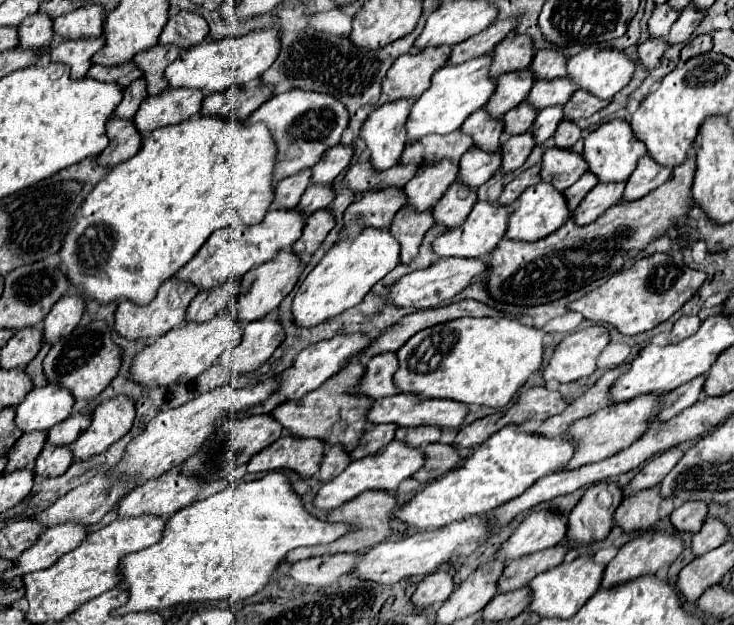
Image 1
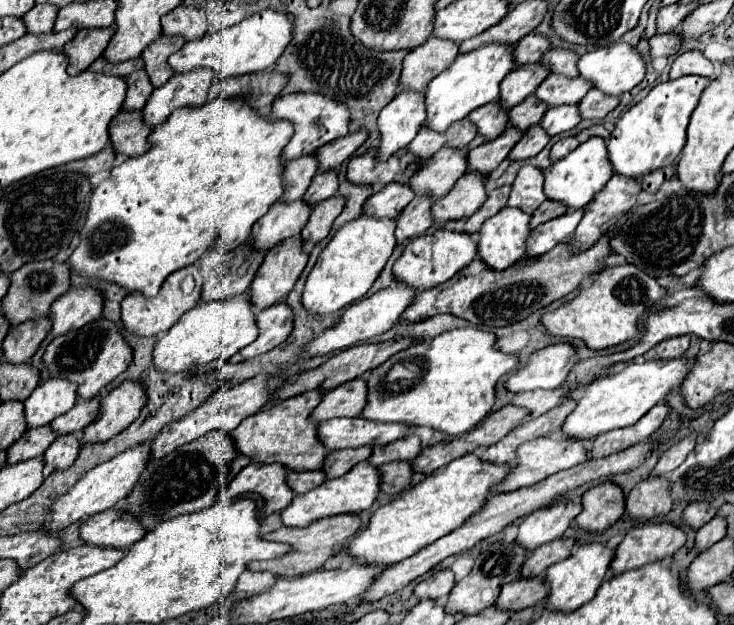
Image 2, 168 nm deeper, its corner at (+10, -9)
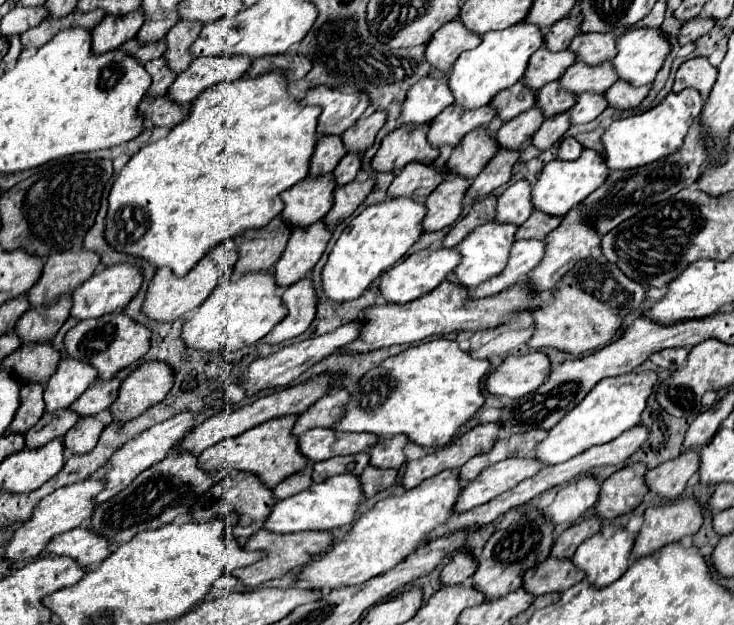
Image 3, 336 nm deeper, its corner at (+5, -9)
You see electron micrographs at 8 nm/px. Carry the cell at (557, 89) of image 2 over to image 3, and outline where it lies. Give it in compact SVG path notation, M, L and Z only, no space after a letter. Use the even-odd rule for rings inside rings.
M611 60L597 66L585 62L575 62L561 78L561 86L573 94L581 92L605 92L617 82L617 72L613 72Z

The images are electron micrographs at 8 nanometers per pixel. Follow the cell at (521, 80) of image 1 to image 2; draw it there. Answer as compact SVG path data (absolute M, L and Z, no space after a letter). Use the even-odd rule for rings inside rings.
M526 64L526 66L514 68L500 84L500 100L498 100L498 104L504 110L514 108L524 98L528 98L548 74L550 74L548 68L542 66L542 64Z

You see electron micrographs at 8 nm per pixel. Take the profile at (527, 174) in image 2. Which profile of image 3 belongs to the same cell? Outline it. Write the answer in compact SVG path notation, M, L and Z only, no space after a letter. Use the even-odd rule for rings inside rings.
M519 180L511 184L503 194L497 196L497 216L495 222L499 224L523 224L531 212L531 184L527 180Z

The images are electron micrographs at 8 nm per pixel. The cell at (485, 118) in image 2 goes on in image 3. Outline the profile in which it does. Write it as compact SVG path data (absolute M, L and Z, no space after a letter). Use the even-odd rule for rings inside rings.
M521 82L521 84L513 84L513 88L505 88L505 92L499 92L491 100L491 104L497 110L499 118L507 122L533 108L535 100L537 100L537 92L525 86L525 82Z

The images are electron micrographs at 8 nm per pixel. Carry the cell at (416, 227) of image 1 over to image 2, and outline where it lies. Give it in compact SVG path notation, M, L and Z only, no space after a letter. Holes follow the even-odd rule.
M416 196L396 218L396 240L402 244L402 240L410 240L414 236L420 236L432 226L430 206L432 198L428 196Z

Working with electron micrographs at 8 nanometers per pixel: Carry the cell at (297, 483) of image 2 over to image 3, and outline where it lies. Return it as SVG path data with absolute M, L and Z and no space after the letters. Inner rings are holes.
M307 464L301 472L295 472L293 476L285 478L281 484L277 484L273 488L273 496L275 500L281 500L281 498L289 498L293 494L299 494L301 490L309 488L313 482L311 482L311 470L313 470L313 464Z

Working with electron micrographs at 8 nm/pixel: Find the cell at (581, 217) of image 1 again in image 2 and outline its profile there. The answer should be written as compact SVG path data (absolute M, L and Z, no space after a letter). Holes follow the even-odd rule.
M584 208L582 210L570 210L564 216L556 218L556 220L548 220L546 224L540 224L538 228L532 230L530 242L528 242L528 250L526 256L540 256L548 250L552 250L556 244L568 240L572 236L572 232L576 230L576 224L582 220L584 216Z

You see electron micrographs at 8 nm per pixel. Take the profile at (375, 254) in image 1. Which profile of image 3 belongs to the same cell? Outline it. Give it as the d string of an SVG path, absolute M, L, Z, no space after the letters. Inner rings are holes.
M387 198L379 204L365 208L343 230L343 234L335 242L333 252L329 254L329 260L323 268L325 294L335 302L359 298L375 278L395 266L419 240L419 236L423 234L425 214L425 204L411 198Z

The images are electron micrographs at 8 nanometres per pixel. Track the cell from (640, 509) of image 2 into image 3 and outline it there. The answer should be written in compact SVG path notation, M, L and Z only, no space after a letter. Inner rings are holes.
M695 448L683 450L677 458L671 458L647 472L647 486L663 498L677 498L687 480L699 468L699 454Z

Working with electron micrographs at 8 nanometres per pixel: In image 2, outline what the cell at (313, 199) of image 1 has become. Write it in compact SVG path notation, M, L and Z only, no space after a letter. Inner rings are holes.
M336 170L332 172L320 172L314 176L310 188L304 194L304 202L310 206L316 206L322 200L328 200L330 196L334 196L338 190L338 178L336 178Z

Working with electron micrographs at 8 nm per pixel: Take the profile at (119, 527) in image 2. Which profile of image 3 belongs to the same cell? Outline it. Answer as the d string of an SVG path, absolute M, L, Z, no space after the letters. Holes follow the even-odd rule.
M85 526L55 536L45 546L45 552L49 552L51 556L73 558L83 568L97 566L101 560L105 560L111 554L109 542L103 540L101 536L95 536Z

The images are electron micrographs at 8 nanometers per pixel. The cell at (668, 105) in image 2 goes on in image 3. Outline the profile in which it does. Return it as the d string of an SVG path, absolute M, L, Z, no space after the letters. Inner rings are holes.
M685 88L679 94L671 92L661 104L657 104L655 108L643 114L611 122L611 126L601 136L607 168L629 170L629 168L637 168L641 164L649 164L649 162L655 162L659 158L673 154L683 144L683 138L689 126L699 118L701 102L703 102L701 96L693 88Z

